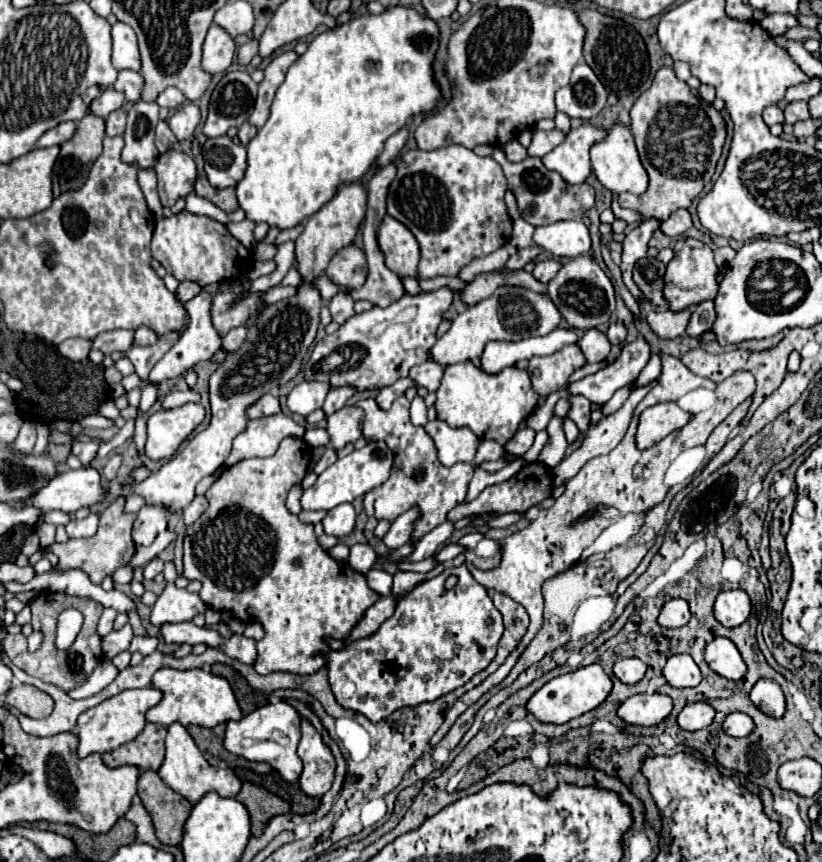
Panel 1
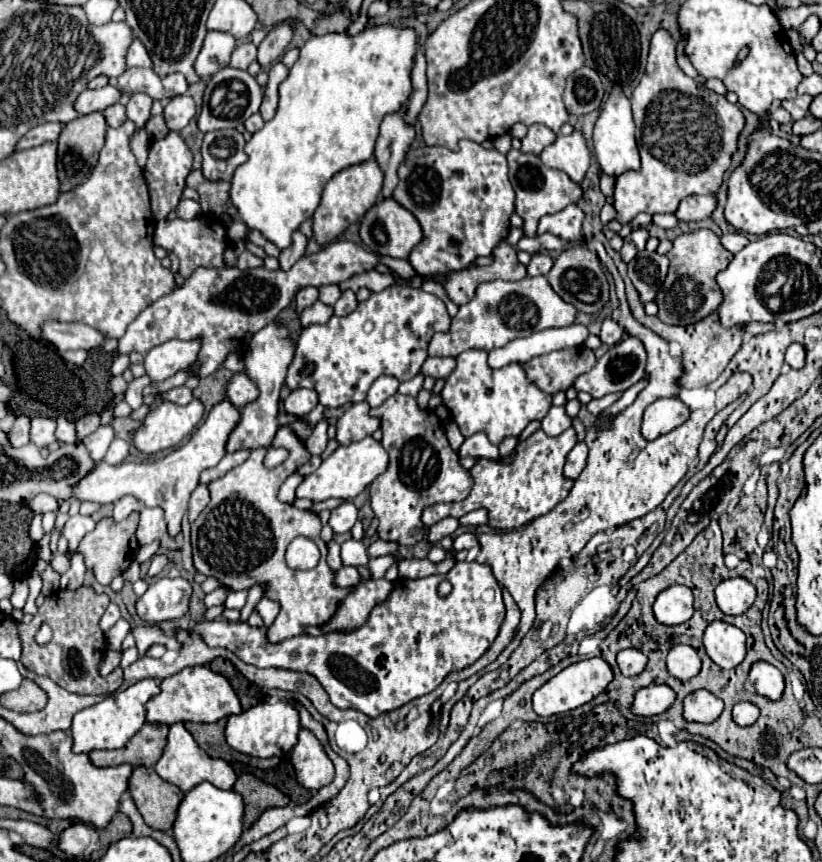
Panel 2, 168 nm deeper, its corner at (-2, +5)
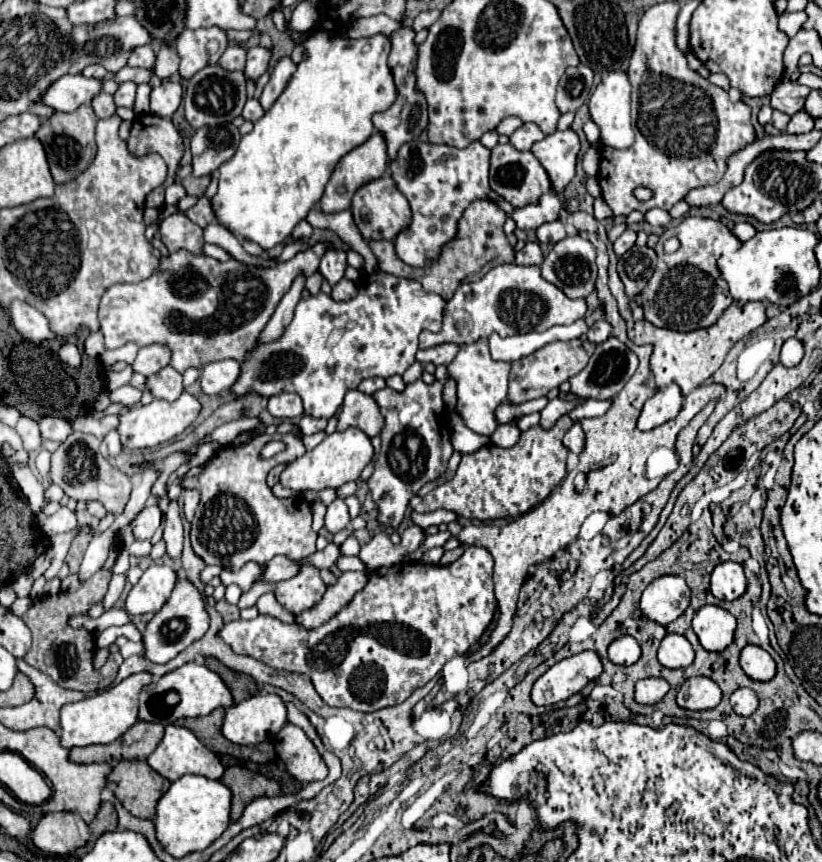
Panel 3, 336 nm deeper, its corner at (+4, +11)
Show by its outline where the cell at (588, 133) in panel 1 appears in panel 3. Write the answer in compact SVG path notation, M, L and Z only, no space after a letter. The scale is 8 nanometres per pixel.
M572 129L546 135L542 141L532 145L532 153L546 169L554 191L562 191L574 179L578 151L580 141Z

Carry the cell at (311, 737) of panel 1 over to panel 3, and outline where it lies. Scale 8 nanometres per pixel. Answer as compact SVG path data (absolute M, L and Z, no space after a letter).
M290 723L284 725L274 737L274 747L294 779L310 783L328 775L328 767L322 761L318 749L300 727Z

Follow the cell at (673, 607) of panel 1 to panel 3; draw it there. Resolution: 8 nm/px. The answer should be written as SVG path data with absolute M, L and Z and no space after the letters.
M664 575L654 579L642 593L640 609L642 613L660 623L668 625L676 621L690 605L690 589L682 577Z

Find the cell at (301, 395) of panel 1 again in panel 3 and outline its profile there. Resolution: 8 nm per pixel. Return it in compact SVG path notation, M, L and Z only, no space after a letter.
M278 393L278 395L270 397L268 411L274 417L282 417L282 419L294 419L304 413L302 399L298 397L298 393Z

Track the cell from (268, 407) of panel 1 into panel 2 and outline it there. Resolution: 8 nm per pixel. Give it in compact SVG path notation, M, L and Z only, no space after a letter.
M242 371L242 373L232 375L232 379L228 381L228 385L226 385L226 397L228 397L228 401L230 401L234 407L240 409L240 407L244 407L246 403L256 401L258 389L256 389L256 385L248 379L248 375Z

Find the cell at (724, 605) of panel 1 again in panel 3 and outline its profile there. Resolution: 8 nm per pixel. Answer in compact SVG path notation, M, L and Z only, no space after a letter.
M732 561L720 563L712 571L710 591L716 599L724 599L724 601L734 601L742 597L746 591L746 577L744 577L742 567Z

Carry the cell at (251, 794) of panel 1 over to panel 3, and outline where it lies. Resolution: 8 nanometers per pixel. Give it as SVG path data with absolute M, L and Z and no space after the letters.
M228 767L222 783L232 791L232 813L230 819L238 821L242 817L244 807L258 799L258 797L272 797L272 795L280 795L280 785L272 779L266 779L264 775L252 773L246 767Z

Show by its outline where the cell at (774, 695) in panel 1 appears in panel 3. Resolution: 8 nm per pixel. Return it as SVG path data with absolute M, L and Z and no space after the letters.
M746 645L742 649L740 667L750 679L762 681L762 683L772 681L774 675L776 675L774 659L762 647L756 647L756 645Z

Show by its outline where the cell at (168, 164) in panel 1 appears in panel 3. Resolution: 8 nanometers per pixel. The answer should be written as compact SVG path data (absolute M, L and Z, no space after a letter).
M150 113L134 117L132 133L128 139L128 149L136 157L144 157L148 153L158 153L166 165L168 165L168 177L166 181L156 187L154 191L148 193L146 197L146 207L162 209L164 205L164 189L174 183L176 169L180 165L182 153L184 153L184 143L176 127L172 125L170 119L164 117L154 117Z

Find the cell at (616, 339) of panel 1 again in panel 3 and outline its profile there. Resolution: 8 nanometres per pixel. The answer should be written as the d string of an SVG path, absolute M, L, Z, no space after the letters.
M600 319L600 321L596 321L590 329L588 329L588 341L592 341L592 343L602 343L602 341L606 341L608 337L610 337L610 333L612 333L612 325L606 321L606 319Z

